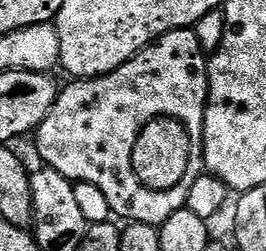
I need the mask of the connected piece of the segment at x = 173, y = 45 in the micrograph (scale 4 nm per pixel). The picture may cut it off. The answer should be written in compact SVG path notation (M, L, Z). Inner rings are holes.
M176 29L167 35L163 35L154 41L153 44L146 47L141 53L136 53L132 59L127 63L123 63L123 67L119 67L115 71L111 71L102 77L95 77L92 79L77 79L58 92L55 103L51 107L51 111L47 115L47 119L43 119L41 126L35 131L35 138L37 137L37 153L42 157L44 164L48 168L59 171L59 175L63 175L68 181L74 183L91 183L91 187L99 187L99 191L103 191L103 195L107 195L107 203L109 204L110 214L114 218L122 217L122 222L125 223L147 223L148 225L156 225L160 227L167 219L171 219L171 215L175 215L175 211L185 208L187 203L187 191L191 187L191 183L195 183L195 179L199 179L202 173L205 172L205 160L201 157L203 155L203 119L205 118L205 104L209 98L209 62L205 48L199 43L196 32L193 29ZM157 117L174 117L176 120L185 125L186 131L190 135L190 163L187 165L186 174L183 179L175 187L170 190L149 190L136 178L135 172L132 170L131 153L132 147L135 146L135 139L139 138L139 133L143 126Z

